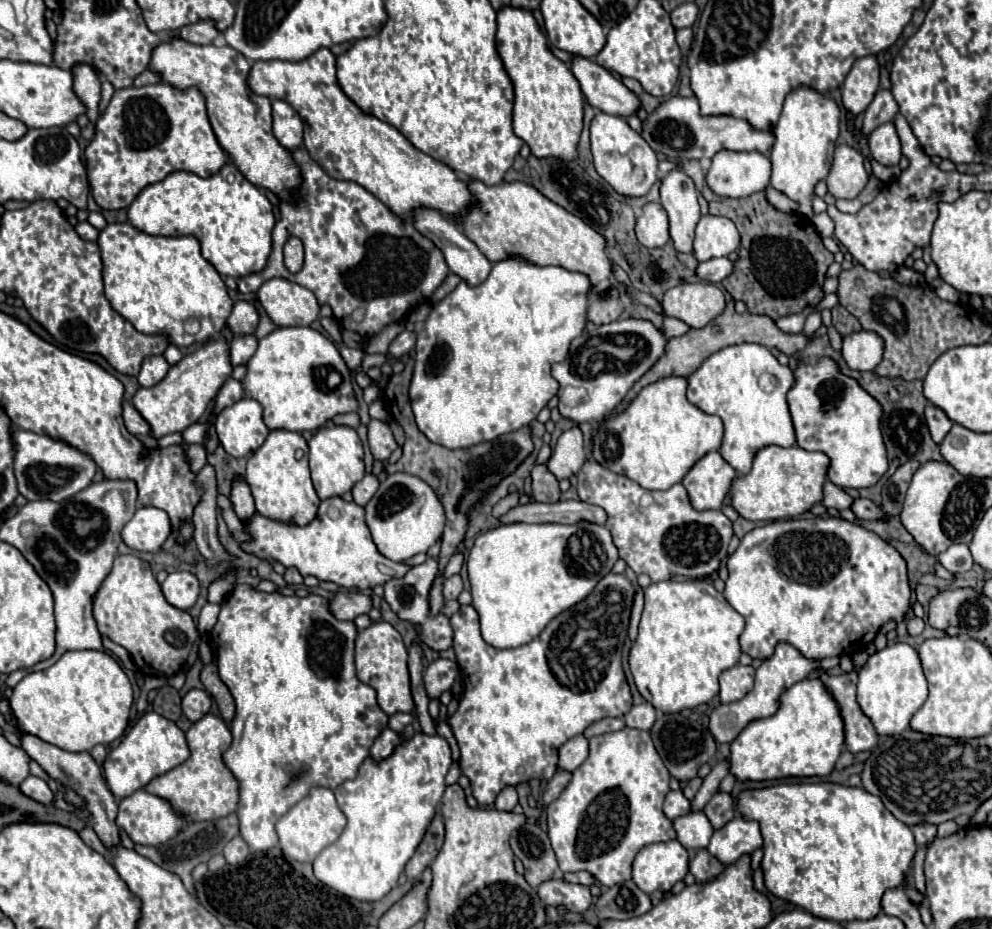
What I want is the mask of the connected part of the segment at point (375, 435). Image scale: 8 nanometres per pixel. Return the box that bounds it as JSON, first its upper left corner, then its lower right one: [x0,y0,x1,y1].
[369,420,397,460]

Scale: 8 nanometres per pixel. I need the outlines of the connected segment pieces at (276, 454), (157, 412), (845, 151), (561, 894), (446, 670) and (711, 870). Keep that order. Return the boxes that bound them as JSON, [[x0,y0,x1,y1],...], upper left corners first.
[[245,430,321,526],[133,338,233,438],[827,144,867,200],[539,878,591,912],[425,660,459,698],[689,850,725,882]]

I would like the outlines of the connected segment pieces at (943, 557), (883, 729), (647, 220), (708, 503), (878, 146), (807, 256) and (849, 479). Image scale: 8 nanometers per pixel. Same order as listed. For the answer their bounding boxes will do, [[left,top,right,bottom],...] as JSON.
[[937,544,973,574],[857,644,927,736],[635,202,669,248],[683,452,737,510],[869,122,901,166],[709,190,833,320],[787,356,887,488]]

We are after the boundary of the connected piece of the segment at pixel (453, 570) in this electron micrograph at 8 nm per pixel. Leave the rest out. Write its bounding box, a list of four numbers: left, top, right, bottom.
[445,552,463,578]

